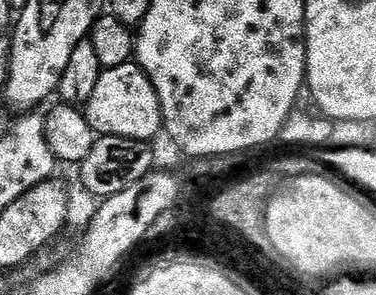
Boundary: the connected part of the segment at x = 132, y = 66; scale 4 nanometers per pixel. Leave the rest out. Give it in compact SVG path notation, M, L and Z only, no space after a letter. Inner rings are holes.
M135 61L118 64L118 68L101 69L98 85L82 113L89 127L100 136L126 136L130 140L151 143L152 137L161 133L164 117L158 104L158 92L146 76L146 72Z

